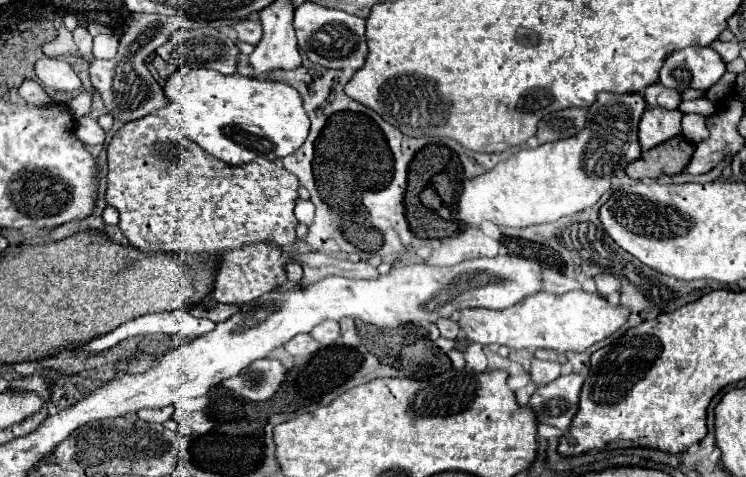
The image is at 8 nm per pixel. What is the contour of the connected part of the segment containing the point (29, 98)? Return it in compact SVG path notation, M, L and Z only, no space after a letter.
M24 80L22 86L18 89L19 95L26 100L26 102L32 102L32 104L49 104L53 102L52 98L40 87L38 82L34 80Z

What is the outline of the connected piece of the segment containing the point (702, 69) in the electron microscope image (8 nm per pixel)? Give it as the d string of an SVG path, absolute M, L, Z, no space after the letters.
M684 48L670 54L660 70L660 84L676 90L708 90L726 72L724 60L710 48Z

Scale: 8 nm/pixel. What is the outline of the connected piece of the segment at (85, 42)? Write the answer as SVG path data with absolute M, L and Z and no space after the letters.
M78 26L76 30L74 30L74 40L76 40L76 46L84 52L84 56L88 58L88 60L92 60L92 34L84 28L84 26Z

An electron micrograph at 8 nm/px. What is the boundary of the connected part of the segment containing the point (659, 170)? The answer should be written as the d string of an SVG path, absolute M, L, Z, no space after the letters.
M674 136L660 146L642 152L642 158L628 164L626 174L632 180L656 180L660 176L680 174L694 152L694 144L684 136Z

